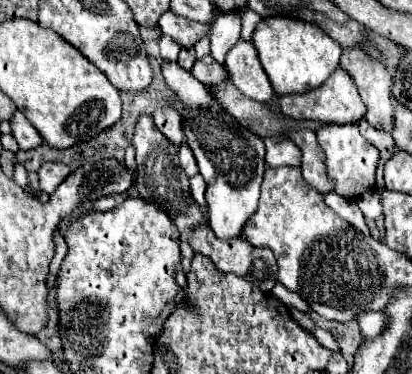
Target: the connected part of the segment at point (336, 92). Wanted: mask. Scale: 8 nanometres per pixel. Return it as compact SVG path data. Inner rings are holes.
M340 68L330 76L330 80L324 82L324 86L314 88L314 90L310 90L306 94L280 96L278 104L280 104L280 112L286 118L316 120L316 122L322 122L322 124L356 124L366 114L366 106L362 104L354 82Z

